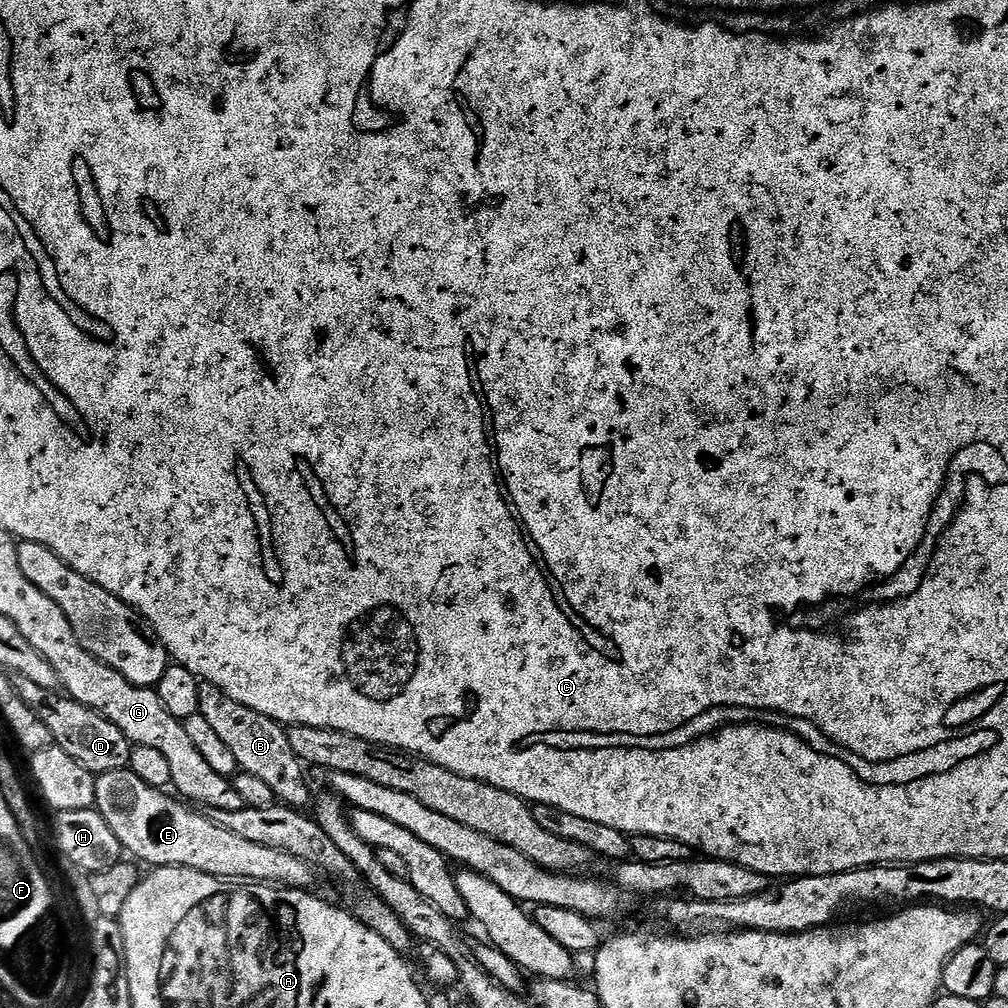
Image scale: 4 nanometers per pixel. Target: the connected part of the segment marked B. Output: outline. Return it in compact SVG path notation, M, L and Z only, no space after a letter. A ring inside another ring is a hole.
M206 683L200 686L199 715L210 720L211 728L221 736L222 742L226 742L234 754L237 769L254 774L254 778L262 778L262 782L274 790L279 803L301 810L313 803L314 792L304 781L305 765L301 764L298 754L294 754L285 725L266 718L266 714L258 714L258 710L250 710L250 706L242 706L242 702L234 702L234 698L227 696L221 688Z

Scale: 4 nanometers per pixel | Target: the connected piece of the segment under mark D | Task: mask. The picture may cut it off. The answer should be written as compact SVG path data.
M13 675L12 685L14 690L18 690L22 702L26 702L26 706L30 706L34 710L34 714L38 714L38 718L42 718L42 722L46 722L46 727L50 729L52 735L53 745L66 750L66 754L70 754L70 758L74 758L74 762L86 766L86 770L90 770L94 774L128 767L134 745L131 740L126 738L126 734L122 734L122 730L118 730L118 726L114 726L114 722L110 722L102 714L82 706L77 700L73 700L67 695L46 691L42 686L30 682L30 678Z

